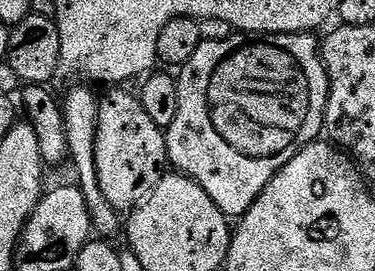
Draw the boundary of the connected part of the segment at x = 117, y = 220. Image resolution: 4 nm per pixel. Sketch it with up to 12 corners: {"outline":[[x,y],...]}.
{"outline":[[98,93],[63,98],[68,159],[93,232],[114,238],[123,216],[99,190],[95,166]]}

